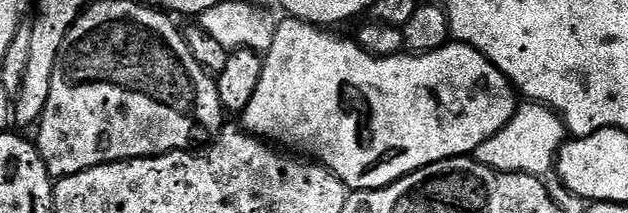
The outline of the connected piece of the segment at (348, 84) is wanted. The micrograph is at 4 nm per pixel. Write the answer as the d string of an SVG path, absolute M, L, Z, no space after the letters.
M285 16L282 19L277 26L277 31L272 31L269 49L264 55L263 76L259 76L259 88L255 88L255 96L251 96L251 104L247 104L245 109L244 129L273 144L282 142L283 145L294 146L297 150L309 150L308 157L329 169L350 191L382 190L384 186L398 182L403 176L432 162L472 155L479 148L479 144L498 134L519 109L518 95L515 93L513 83L503 76L503 72L499 72L499 68L495 68L495 64L491 64L491 60L487 60L487 56L483 56L465 42L450 40L446 46L432 50L430 54L402 52L380 58L374 54L368 54L352 37L340 38L337 34L329 34L333 32L328 29L314 26L312 22L302 22L301 19L292 16Z

